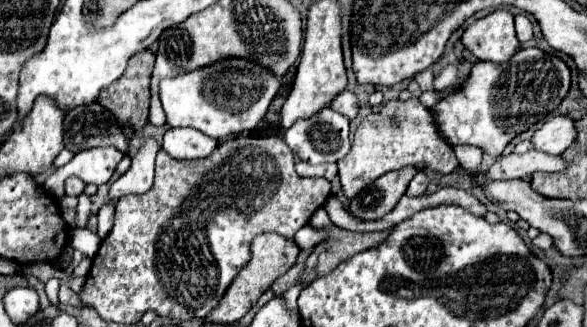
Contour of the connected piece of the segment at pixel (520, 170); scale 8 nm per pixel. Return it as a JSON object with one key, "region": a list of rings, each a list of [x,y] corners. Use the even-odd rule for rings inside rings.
{"region":[[[531,150],[525,154],[509,154],[501,156],[489,172],[485,172],[487,178],[493,180],[511,180],[511,178],[529,178],[535,172],[563,172],[567,168],[567,162],[563,156],[551,156],[541,150]]]}

